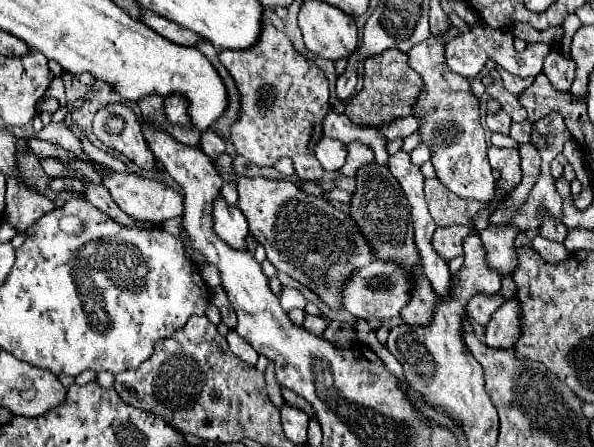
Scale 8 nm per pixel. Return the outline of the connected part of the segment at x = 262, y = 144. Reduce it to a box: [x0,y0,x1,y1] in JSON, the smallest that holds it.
[218,23,330,181]

